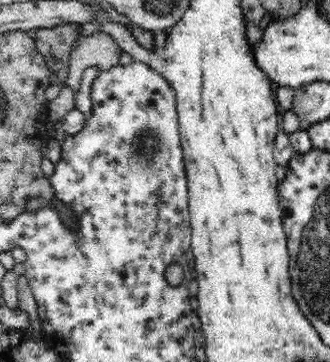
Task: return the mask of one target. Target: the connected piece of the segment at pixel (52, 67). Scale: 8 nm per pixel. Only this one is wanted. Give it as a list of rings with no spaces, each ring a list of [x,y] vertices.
[[[72,23],[36,31],[33,39],[38,53],[46,60],[49,84],[60,88],[66,86],[70,54],[86,35],[88,33],[83,32],[83,24]]]

